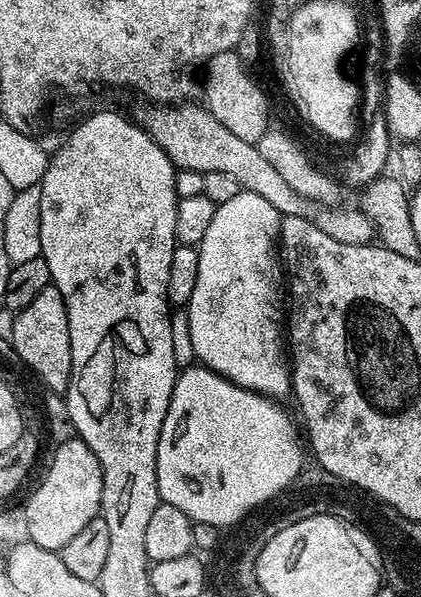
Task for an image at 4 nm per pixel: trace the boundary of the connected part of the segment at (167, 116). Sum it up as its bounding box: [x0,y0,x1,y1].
[135,102,375,244]

